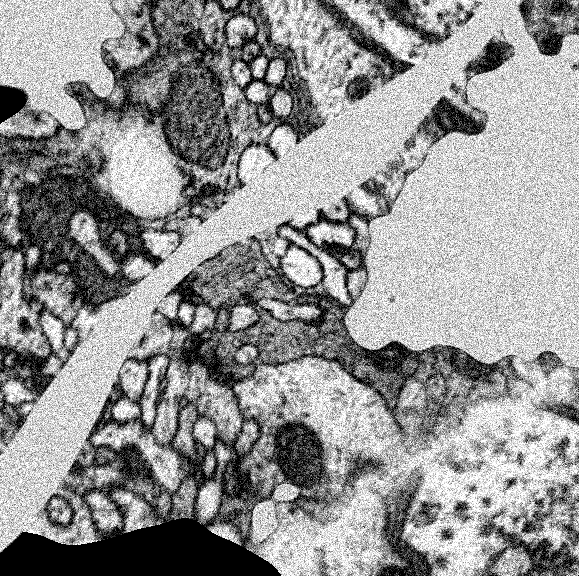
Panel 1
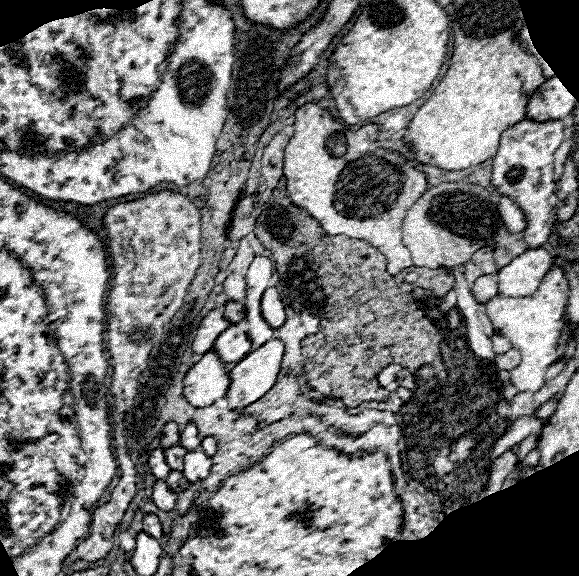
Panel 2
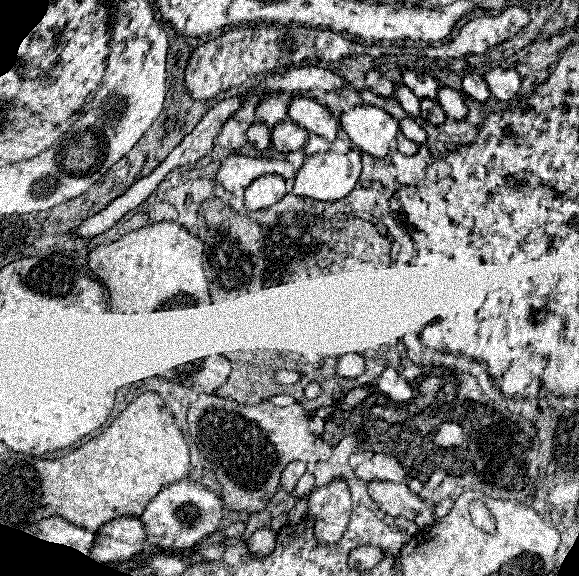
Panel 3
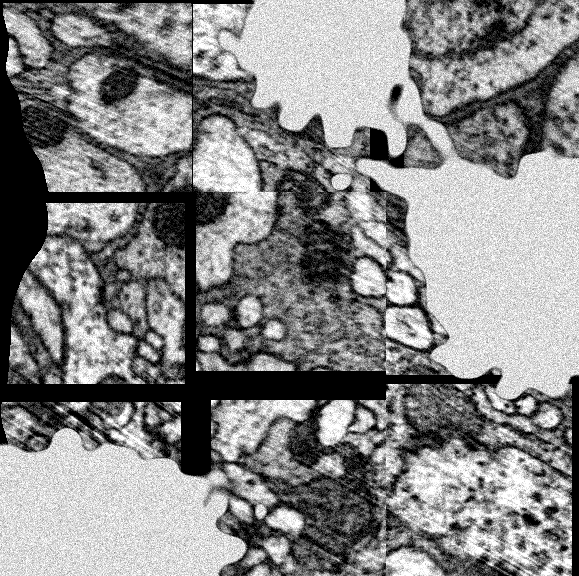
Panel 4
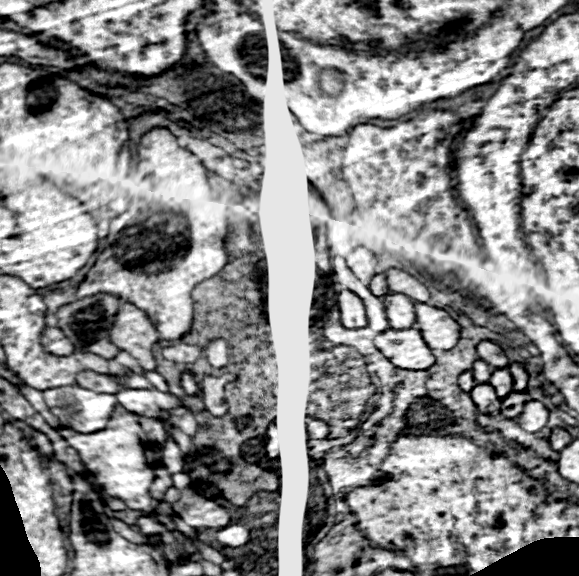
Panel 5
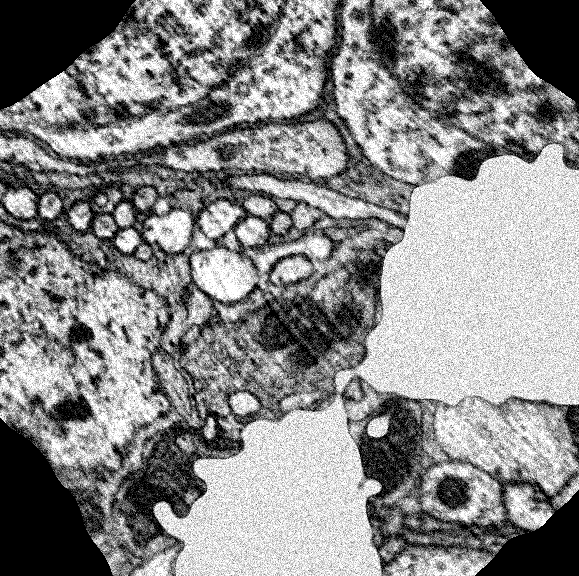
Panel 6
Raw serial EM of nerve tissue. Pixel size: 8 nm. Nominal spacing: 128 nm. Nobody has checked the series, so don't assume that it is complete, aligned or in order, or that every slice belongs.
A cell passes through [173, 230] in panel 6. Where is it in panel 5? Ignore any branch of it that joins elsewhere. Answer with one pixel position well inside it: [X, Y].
[482, 372]

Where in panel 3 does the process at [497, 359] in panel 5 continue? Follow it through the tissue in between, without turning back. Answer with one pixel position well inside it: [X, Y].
[379, 83]

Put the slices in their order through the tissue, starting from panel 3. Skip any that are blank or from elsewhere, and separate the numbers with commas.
3, 6, 2, 5, 4, 1

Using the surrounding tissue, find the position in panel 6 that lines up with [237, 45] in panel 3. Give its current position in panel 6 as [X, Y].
[271, 145]

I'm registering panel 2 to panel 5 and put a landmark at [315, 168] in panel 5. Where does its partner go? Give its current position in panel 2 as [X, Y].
[226, 191]

